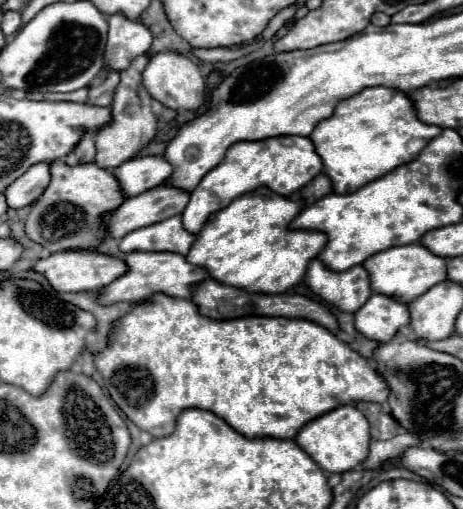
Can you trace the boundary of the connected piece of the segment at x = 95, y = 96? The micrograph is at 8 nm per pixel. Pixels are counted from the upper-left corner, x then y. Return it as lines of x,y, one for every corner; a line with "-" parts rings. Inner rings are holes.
109,72
109,76
99,86
89,88
87,104
107,108
111,104
111,98
113,98
113,92
115,92
117,84
119,84
119,72

